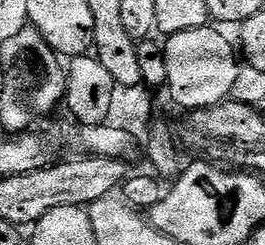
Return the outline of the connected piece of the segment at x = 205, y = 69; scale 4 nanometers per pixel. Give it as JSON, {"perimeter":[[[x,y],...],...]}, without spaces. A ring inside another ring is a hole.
{"perimeter":[[[208,26],[197,30],[185,30],[181,34],[166,37],[163,50],[169,70],[166,91],[171,93],[171,99],[176,105],[179,103],[181,107],[187,108],[186,110],[212,108],[215,104],[224,103],[231,95],[233,82],[236,81],[241,64],[237,59],[236,45],[232,41],[231,45],[218,31],[222,32],[218,27]]]}

